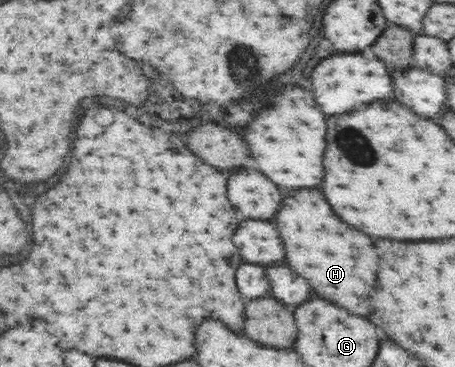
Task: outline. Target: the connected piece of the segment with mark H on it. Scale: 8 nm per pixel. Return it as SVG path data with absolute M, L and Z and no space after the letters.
M315 189L289 191L283 201L283 209L277 215L277 227L283 235L287 261L295 273L305 277L311 287L325 299L345 307L357 315L369 315L365 309L365 297L371 297L371 291L377 285L377 273L381 269L381 259L375 251L371 237L351 229L341 221L325 195Z

